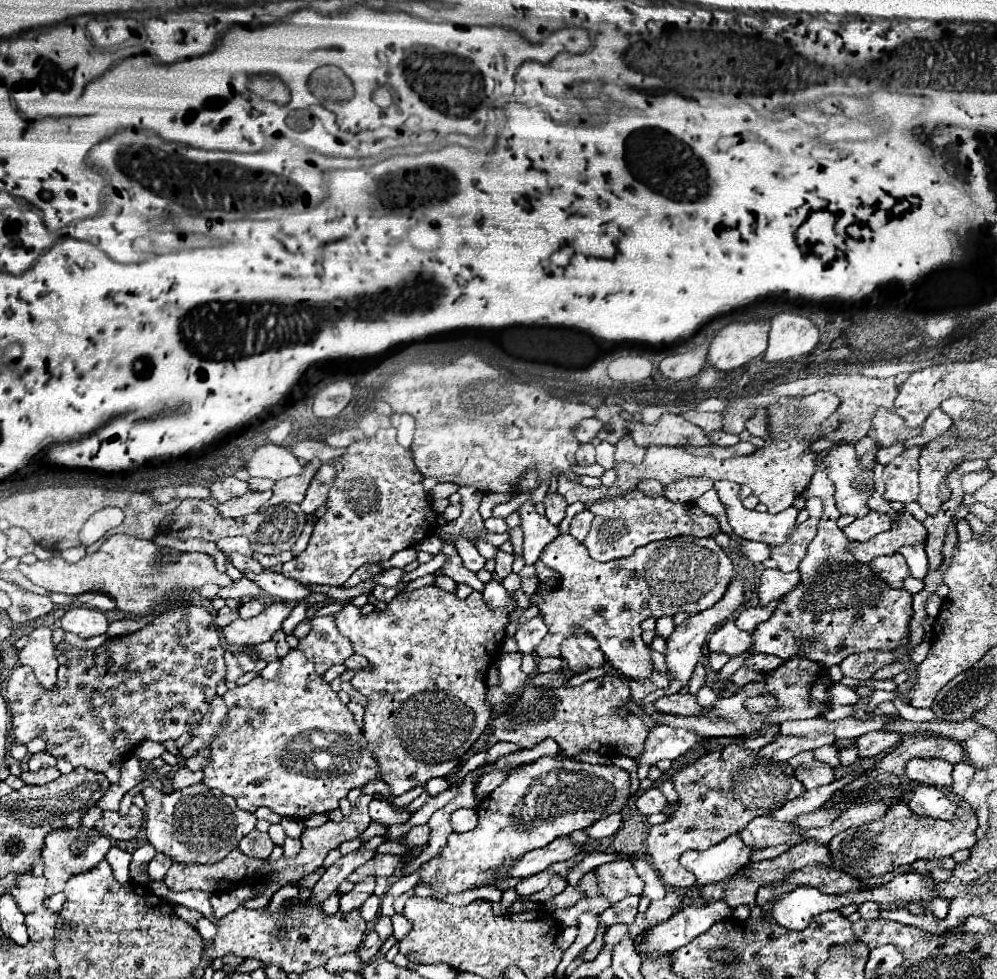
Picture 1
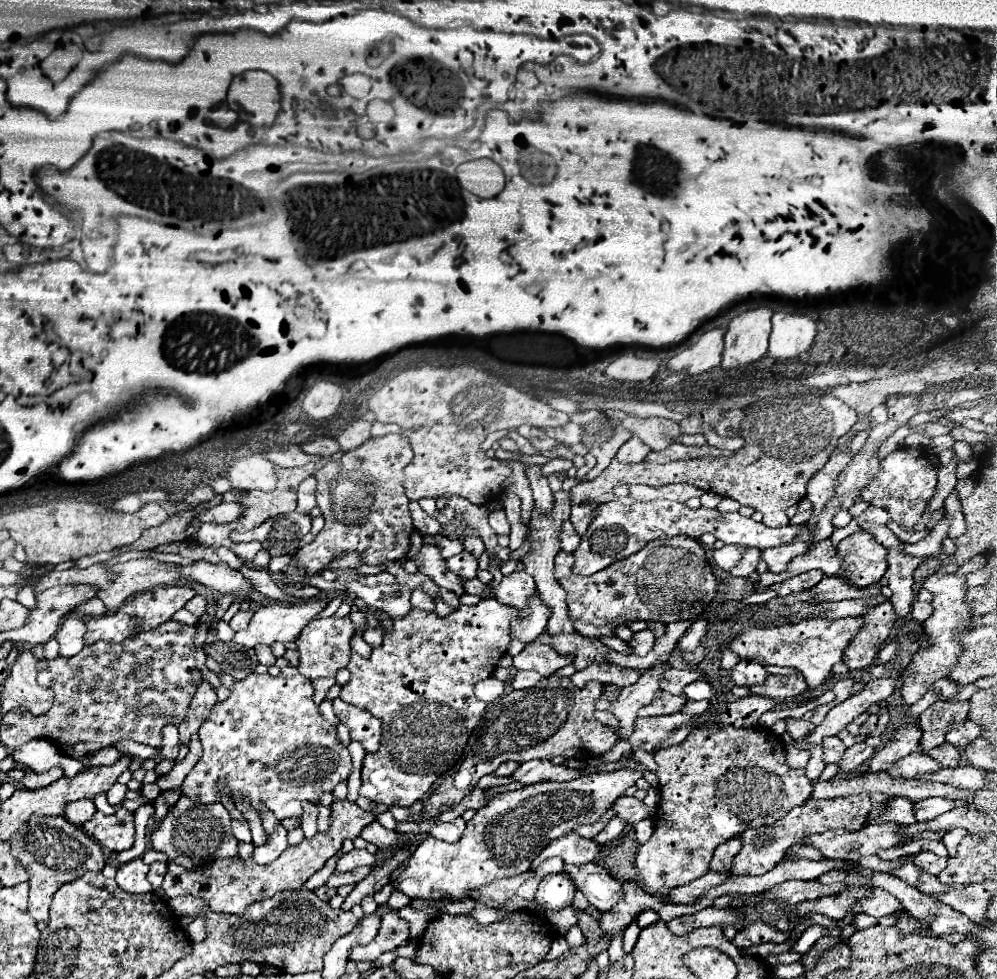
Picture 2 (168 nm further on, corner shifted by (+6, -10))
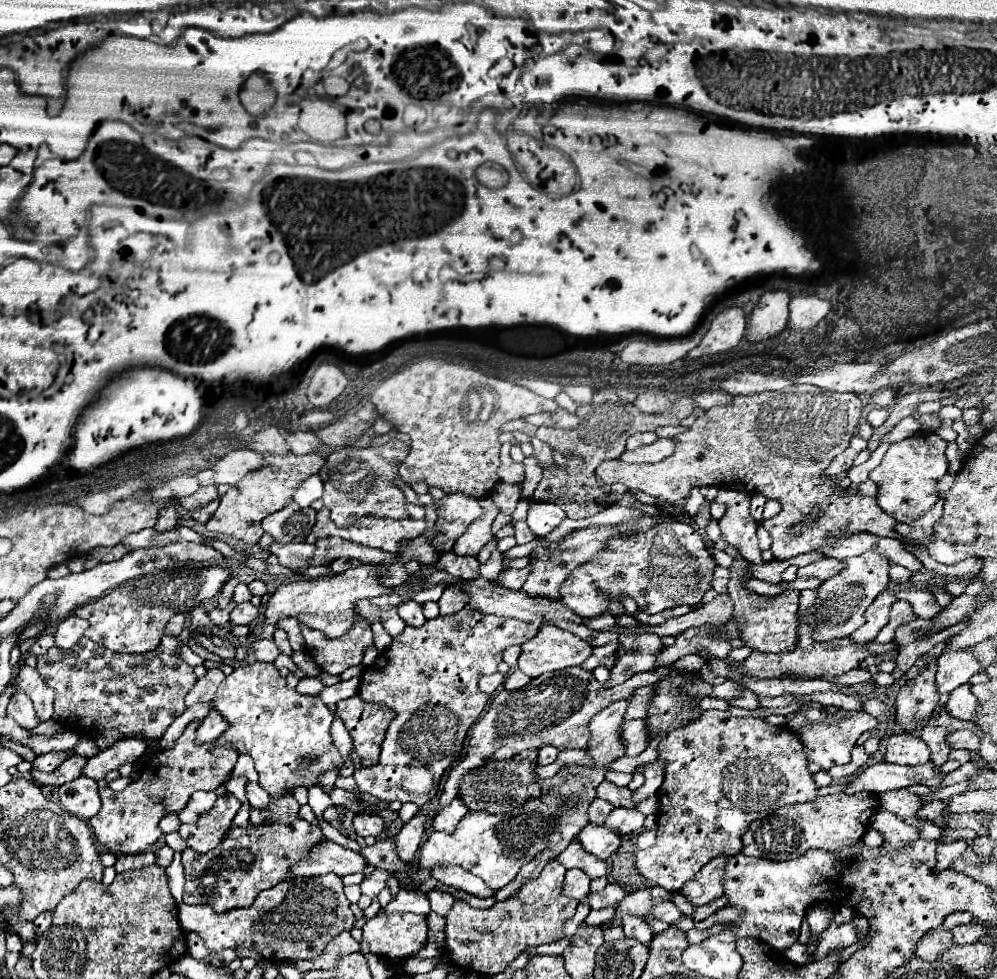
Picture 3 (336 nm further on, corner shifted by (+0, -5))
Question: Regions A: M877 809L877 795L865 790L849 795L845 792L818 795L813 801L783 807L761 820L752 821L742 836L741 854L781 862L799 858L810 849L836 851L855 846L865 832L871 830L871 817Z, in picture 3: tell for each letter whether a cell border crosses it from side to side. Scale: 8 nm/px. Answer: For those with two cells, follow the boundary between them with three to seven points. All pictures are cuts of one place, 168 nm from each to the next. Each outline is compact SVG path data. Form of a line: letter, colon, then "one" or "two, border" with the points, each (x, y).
A: one

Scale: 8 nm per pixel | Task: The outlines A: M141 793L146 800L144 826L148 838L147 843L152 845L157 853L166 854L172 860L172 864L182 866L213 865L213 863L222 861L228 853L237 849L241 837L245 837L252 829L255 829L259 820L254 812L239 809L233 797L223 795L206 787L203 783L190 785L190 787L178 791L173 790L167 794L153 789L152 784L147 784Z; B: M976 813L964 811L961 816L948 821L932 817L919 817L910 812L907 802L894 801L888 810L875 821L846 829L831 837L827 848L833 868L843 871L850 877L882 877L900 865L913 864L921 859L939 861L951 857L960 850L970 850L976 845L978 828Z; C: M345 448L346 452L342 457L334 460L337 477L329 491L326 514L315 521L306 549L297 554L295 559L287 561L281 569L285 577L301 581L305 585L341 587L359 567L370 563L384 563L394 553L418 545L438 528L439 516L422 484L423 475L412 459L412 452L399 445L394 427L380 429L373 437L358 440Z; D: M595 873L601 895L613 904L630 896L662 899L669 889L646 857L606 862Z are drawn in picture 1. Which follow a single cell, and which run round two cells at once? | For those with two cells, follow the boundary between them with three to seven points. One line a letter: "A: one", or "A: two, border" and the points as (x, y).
A: one
B: one
C: one
D: two, border (632, 857), (635, 873), (644, 884), (641, 895)

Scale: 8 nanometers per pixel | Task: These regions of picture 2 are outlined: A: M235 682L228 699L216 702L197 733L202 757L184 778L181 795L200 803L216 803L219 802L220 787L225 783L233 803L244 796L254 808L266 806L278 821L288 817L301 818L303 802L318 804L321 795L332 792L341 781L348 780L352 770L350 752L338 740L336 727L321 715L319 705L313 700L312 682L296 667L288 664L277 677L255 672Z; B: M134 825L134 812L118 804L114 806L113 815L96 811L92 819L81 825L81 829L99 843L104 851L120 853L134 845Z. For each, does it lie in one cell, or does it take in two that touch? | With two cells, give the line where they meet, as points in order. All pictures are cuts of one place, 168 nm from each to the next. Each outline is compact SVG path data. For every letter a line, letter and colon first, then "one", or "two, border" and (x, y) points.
A: one
B: one

